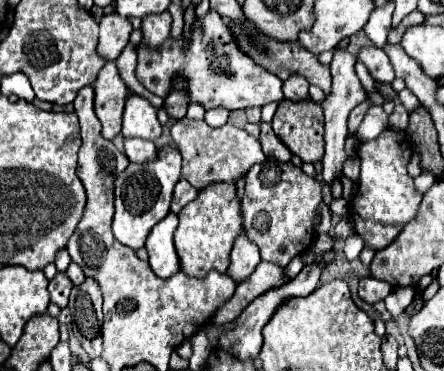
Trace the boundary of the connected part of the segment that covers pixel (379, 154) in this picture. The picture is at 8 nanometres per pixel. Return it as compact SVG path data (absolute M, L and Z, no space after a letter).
M390 128L384 130L376 140L362 142L358 146L358 156L362 160L362 166L356 194L350 204L350 216L354 222L354 230L364 240L364 246L378 252L390 246L404 228L404 224L408 224L416 216L422 194L416 192L414 182L406 172L412 148L400 132Z

